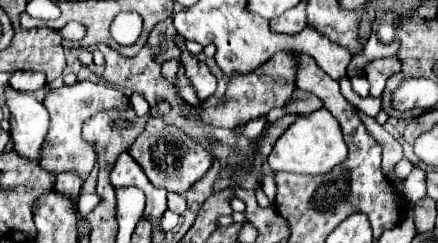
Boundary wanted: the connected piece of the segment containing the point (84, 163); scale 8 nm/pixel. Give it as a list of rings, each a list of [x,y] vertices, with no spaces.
[[[80,81],[76,85],[64,85],[64,87],[58,87],[58,89],[52,89],[48,93],[43,101],[44,106],[50,113],[50,129],[48,129],[48,135],[44,139],[44,147],[42,147],[42,159],[40,159],[40,166],[52,173],[62,173],[62,171],[76,171],[80,173],[82,179],[88,177],[88,173],[92,171],[92,167],[96,165],[96,147],[92,143],[88,143],[84,137],[82,137],[82,126],[86,119],[90,119],[92,115],[100,113],[100,111],[110,111],[110,109],[126,109],[130,105],[130,99],[110,87],[108,83],[104,81]]]

